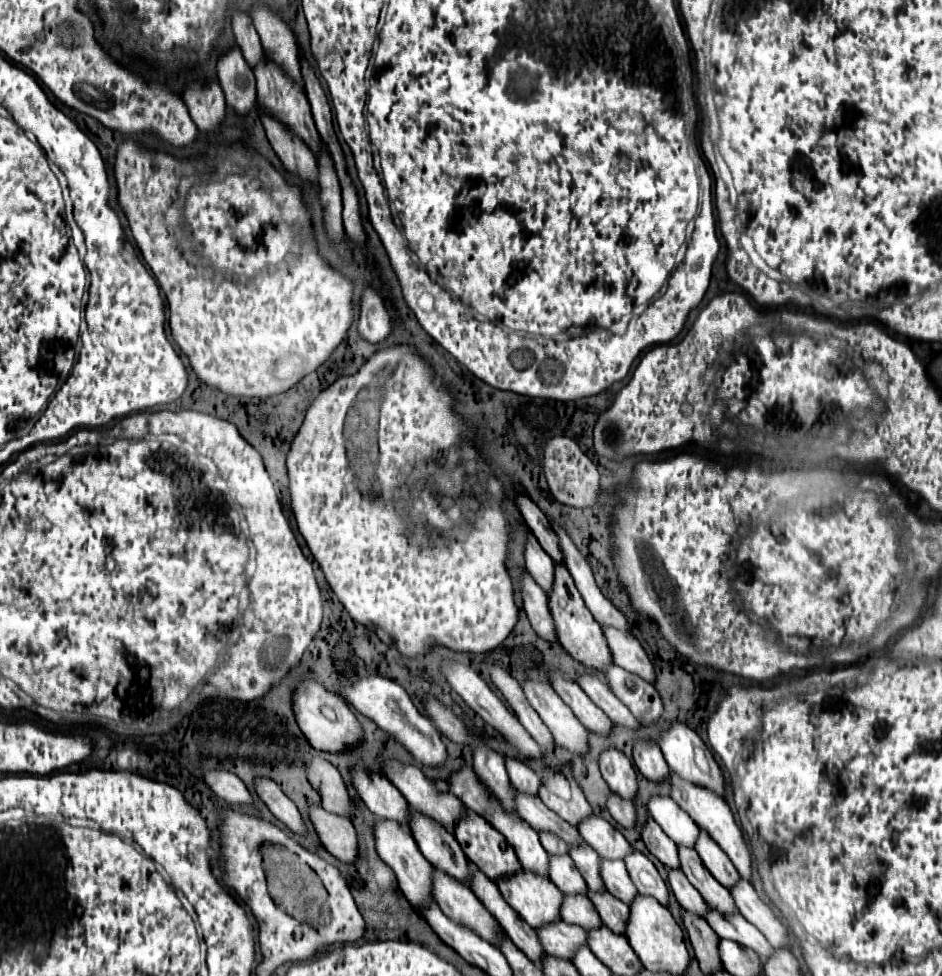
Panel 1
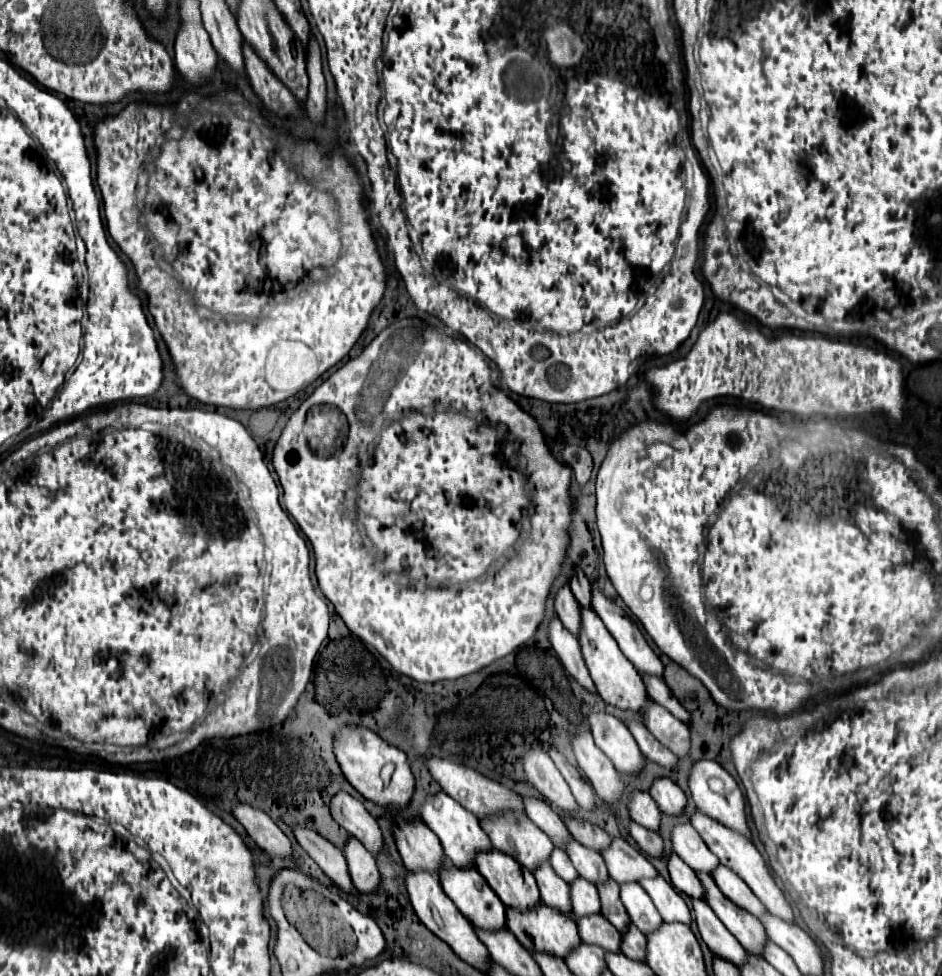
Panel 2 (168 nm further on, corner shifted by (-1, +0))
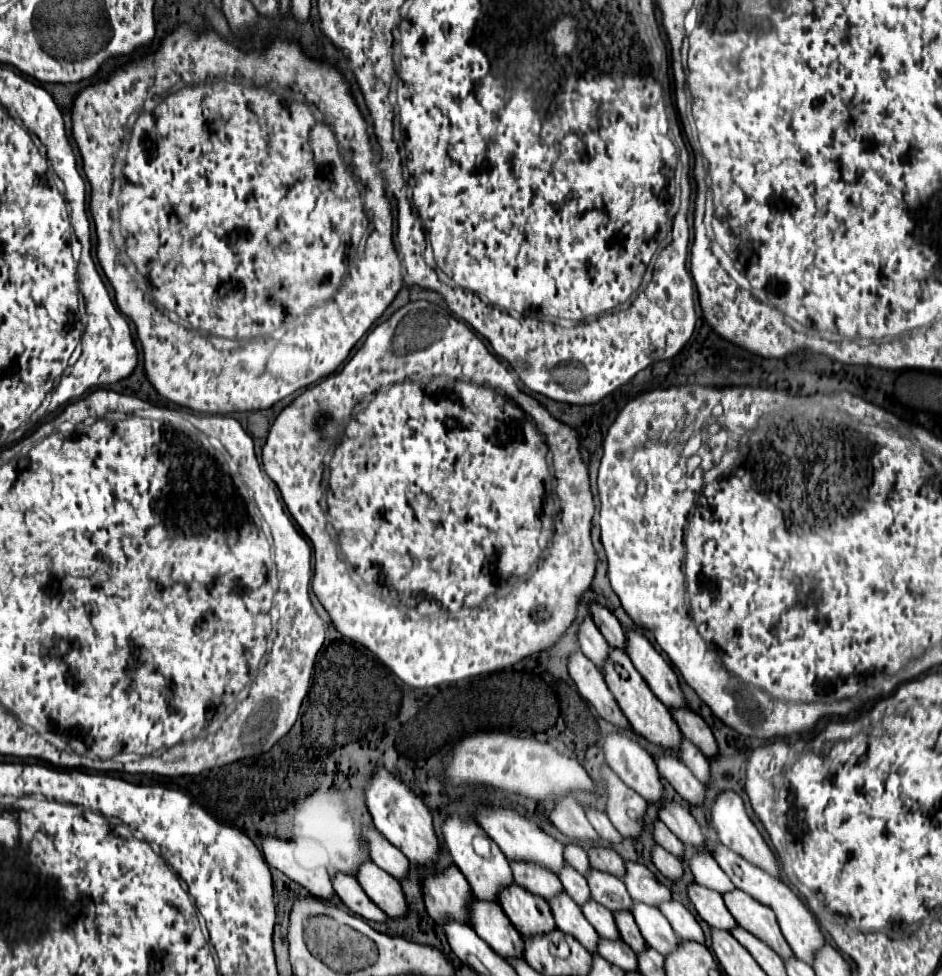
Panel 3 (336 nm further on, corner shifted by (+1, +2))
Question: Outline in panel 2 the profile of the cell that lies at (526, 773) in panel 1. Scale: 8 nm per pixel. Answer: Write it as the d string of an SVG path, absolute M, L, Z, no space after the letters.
M523 797L525 803L525 813L531 821L535 821L555 843L555 847L559 847L565 839L569 839L569 831L565 827L565 823L561 821L561 817L551 809L551 805L543 799L537 797Z

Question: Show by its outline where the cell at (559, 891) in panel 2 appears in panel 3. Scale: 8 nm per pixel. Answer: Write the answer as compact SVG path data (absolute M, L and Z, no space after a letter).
M561 893L557 895L553 901L549 901L553 917L557 921L557 927L563 933L573 935L591 955L599 955L597 953L597 943L599 943L599 935L593 929L593 925L585 919L585 915L581 913L581 909L577 907L577 903L567 895Z

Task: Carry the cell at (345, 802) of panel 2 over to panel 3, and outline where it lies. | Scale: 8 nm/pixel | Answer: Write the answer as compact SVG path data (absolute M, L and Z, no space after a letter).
M365 829L363 835L369 841L369 853L373 863L377 863L383 871L387 871L399 881L409 875L409 859L397 847L393 847L377 829Z

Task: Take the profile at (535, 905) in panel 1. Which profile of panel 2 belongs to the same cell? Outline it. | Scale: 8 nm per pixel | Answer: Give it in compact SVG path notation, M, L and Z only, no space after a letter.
M539 903L529 909L511 909L507 907L507 927L511 927L511 933L527 947L535 951L547 951L553 955L567 955L567 947L575 947L575 943L581 943L575 921L561 913L555 907L549 907L545 903Z

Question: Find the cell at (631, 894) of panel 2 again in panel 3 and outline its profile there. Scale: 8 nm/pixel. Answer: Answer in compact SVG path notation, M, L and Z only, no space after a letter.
M635 903L633 917L635 917L647 945L657 949L663 957L667 957L669 953L673 953L677 949L679 937L675 935L669 921L657 907L649 907L645 903Z

